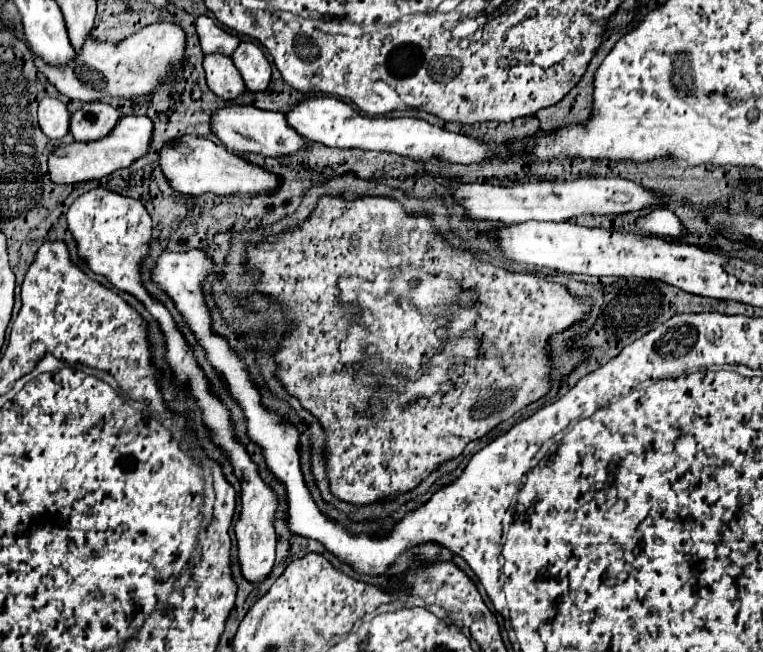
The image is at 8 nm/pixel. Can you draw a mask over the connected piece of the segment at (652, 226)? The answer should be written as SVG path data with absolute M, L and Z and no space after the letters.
M668 208L652 210L648 216L638 220L638 226L646 234L664 236L664 238L680 238L680 232L682 232L682 224L680 224L678 216Z

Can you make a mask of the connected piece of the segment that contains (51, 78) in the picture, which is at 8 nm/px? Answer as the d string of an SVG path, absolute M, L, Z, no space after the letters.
M156 22L140 28L130 38L114 44L100 42L94 36L88 36L82 50L64 64L64 66L48 66L42 58L34 54L36 68L48 78L48 82L64 96L80 102L104 100L108 96L116 98L134 98L150 94L162 76L168 76L176 64L184 58L184 32L176 24Z

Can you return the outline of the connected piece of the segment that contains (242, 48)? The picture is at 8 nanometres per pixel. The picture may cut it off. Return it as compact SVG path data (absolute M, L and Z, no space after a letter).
M240 42L230 56L240 70L246 90L262 92L270 82L270 62L254 42Z

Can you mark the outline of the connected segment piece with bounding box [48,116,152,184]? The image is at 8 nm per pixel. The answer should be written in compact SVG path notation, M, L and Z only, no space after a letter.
M122 116L112 132L100 140L92 142L72 142L56 148L48 156L48 172L52 182L56 184L78 184L86 180L100 180L124 166L130 166L144 150L148 150L148 142L152 138L152 122L148 116Z

